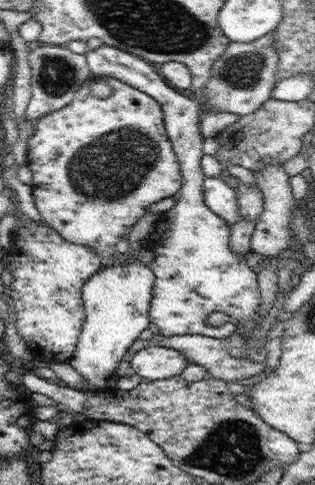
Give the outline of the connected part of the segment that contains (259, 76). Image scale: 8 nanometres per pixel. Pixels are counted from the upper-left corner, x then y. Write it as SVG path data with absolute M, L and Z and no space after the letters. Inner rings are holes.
M272 32L253 42L229 42L226 51L212 65L207 87L203 89L203 96L212 110L241 117L256 112L260 105L272 98L272 90L278 82L275 78L279 61L278 52L273 46L275 38Z

